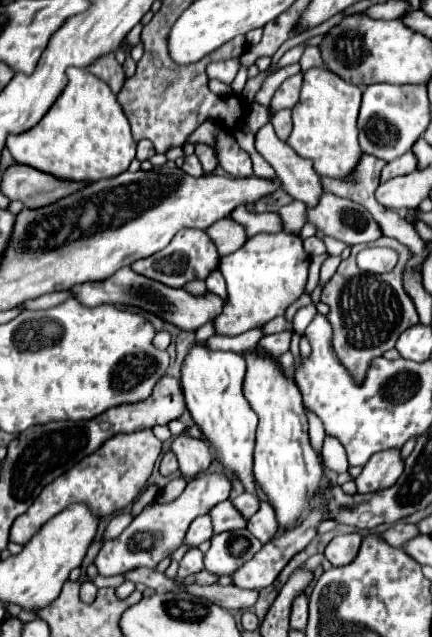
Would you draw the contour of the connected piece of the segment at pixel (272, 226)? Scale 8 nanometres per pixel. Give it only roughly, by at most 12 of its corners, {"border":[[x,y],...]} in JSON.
{"border":[[239,206],[231,218],[247,236],[281,232],[279,214],[253,214]]}

